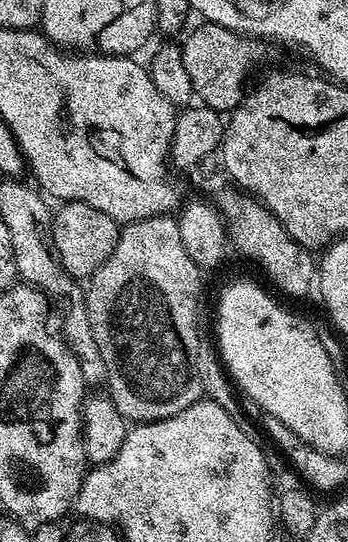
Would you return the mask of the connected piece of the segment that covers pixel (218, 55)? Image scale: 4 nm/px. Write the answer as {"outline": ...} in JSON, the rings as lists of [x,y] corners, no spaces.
{"outline":[[[204,21],[199,25],[201,27],[194,28],[192,32],[189,30],[180,43],[186,73],[194,85],[196,99],[203,106],[230,113],[243,101],[249,86],[248,78],[252,70],[267,57],[269,44],[262,39],[253,39],[251,35],[240,35],[217,23]]]}

